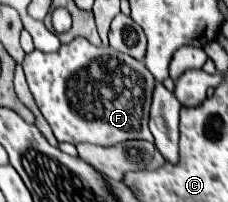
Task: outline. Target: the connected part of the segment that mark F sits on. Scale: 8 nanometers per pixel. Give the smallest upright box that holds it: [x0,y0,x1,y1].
[23,38,155,146]

